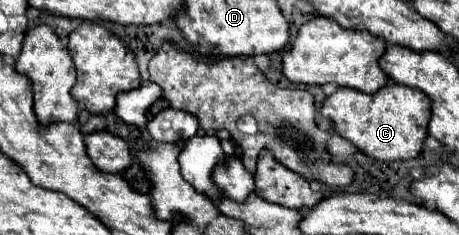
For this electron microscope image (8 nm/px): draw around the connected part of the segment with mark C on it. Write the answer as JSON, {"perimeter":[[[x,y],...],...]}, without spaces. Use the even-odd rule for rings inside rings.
{"perimeter":[[[399,83],[385,85],[375,95],[365,95],[357,89],[341,87],[325,99],[321,115],[331,119],[331,129],[351,141],[365,155],[379,161],[403,161],[421,153],[431,117],[431,99],[419,91]]]}

